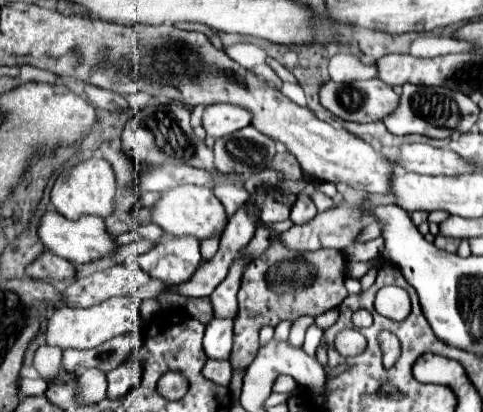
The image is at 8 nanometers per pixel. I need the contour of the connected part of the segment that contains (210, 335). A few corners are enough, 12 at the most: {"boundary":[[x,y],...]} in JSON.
{"boundary":[[213,319],[203,349],[209,359],[229,359],[233,321]]}

